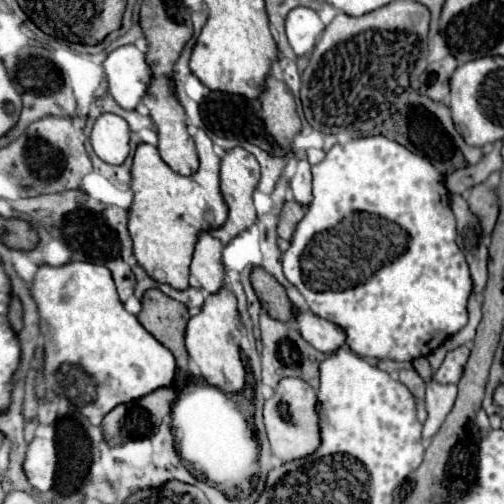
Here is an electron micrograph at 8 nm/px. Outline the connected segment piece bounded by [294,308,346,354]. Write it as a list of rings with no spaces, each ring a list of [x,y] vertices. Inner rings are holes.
[[[296,308],[294,320],[298,324],[300,336],[306,342],[310,342],[314,348],[318,348],[320,352],[328,354],[328,352],[334,352],[340,346],[344,346],[346,334],[336,324],[322,320],[320,316],[310,314],[308,310],[302,310],[302,308]]]

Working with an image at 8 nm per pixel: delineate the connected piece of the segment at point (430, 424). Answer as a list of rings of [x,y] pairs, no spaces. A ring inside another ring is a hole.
[[[432,380],[426,386],[426,412],[428,412],[428,418],[426,418],[424,430],[422,430],[424,442],[428,442],[438,432],[444,418],[452,410],[454,400],[456,400],[456,386],[454,384],[438,384],[438,382]]]

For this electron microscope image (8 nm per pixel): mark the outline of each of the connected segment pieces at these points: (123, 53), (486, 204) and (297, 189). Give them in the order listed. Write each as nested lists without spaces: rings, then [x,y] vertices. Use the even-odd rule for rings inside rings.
[[[126,44],[114,48],[102,66],[112,98],[122,108],[134,110],[146,92],[146,80],[150,80],[150,68],[146,68],[144,54],[134,44]]]
[[[484,184],[474,186],[470,190],[470,196],[468,196],[468,206],[470,206],[470,212],[474,216],[478,216],[482,232],[490,234],[492,228],[494,228],[494,224],[496,224],[496,218],[498,218],[496,196]]]
[[[298,160],[296,174],[290,180],[290,188],[294,194],[294,200],[298,200],[302,206],[310,204],[310,192],[312,192],[312,176],[310,176],[310,164],[308,160]]]

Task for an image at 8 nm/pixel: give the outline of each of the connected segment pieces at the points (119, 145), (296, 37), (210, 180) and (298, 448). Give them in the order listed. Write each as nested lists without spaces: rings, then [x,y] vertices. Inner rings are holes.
[[[100,114],[94,122],[90,144],[98,158],[102,158],[108,164],[122,164],[130,152],[128,146],[130,140],[130,128],[124,118],[116,114]]]
[[[294,8],[286,18],[288,42],[296,56],[310,54],[324,30],[324,22],[312,8]]]
[[[204,130],[196,132],[194,142],[200,156],[200,168],[192,176],[178,176],[172,172],[152,144],[136,146],[130,170],[134,200],[128,208],[128,230],[134,258],[150,278],[178,290],[188,288],[190,252],[194,250],[198,228],[214,228],[214,224],[226,222],[226,204],[222,204],[222,192],[218,192],[220,158],[214,154],[212,142]]]
[[[282,378],[272,394],[264,402],[264,424],[272,446],[272,452],[282,460],[296,460],[308,456],[318,448],[318,414],[316,414],[316,390],[300,378]]]

